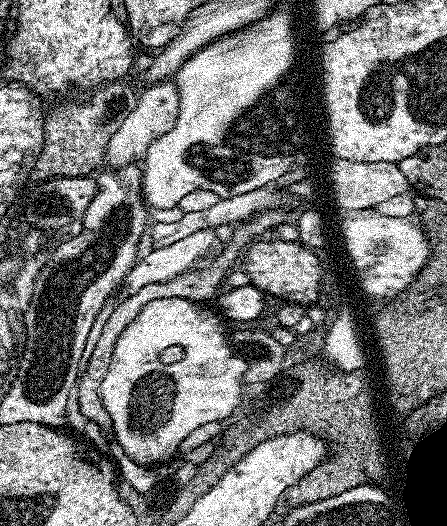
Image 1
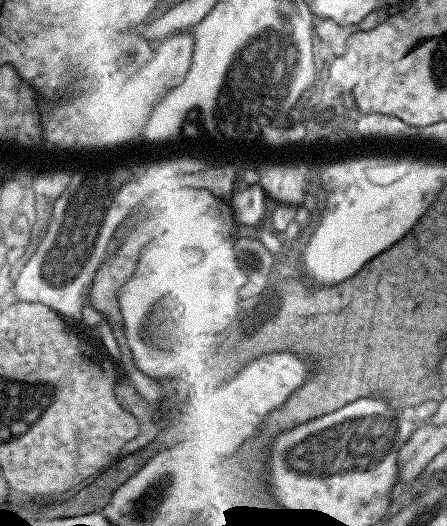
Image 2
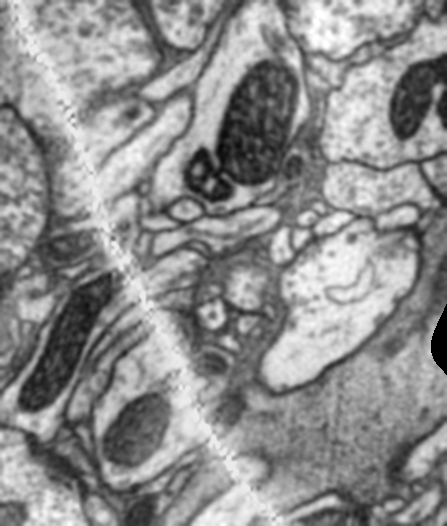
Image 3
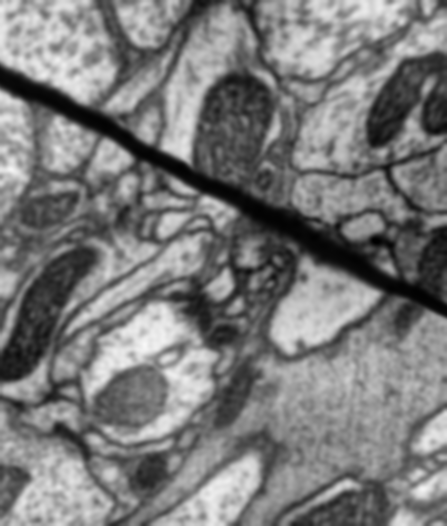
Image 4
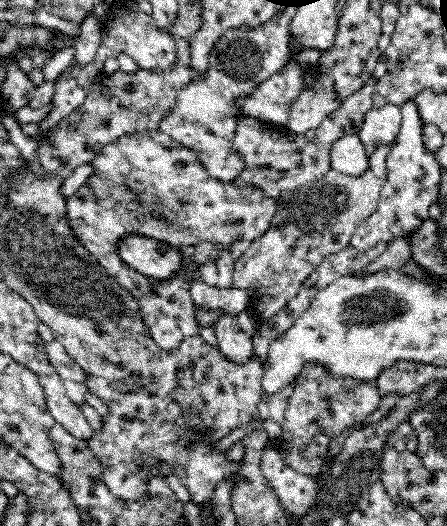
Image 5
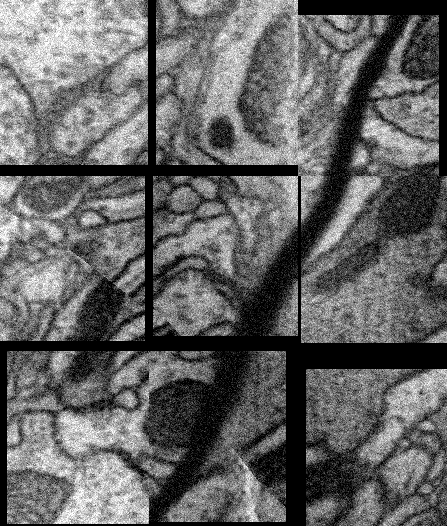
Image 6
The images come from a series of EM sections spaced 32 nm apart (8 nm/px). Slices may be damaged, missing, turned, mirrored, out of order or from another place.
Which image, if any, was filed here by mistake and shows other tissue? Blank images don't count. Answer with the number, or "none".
5

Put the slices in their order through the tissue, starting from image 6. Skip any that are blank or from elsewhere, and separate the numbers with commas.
6, 4, 3, 2, 1

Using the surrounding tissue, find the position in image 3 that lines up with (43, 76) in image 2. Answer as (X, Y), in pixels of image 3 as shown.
(45, 115)

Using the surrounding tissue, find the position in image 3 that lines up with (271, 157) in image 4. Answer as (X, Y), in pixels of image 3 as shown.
(300, 144)

